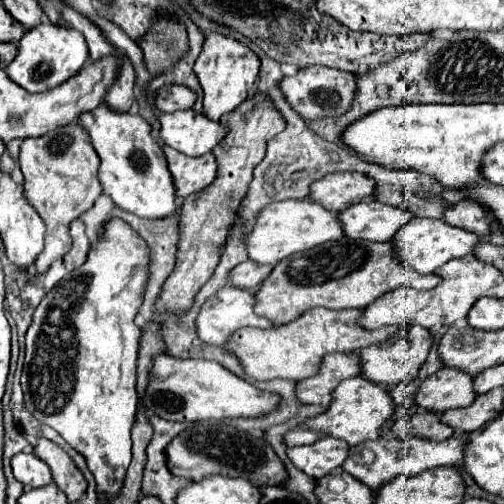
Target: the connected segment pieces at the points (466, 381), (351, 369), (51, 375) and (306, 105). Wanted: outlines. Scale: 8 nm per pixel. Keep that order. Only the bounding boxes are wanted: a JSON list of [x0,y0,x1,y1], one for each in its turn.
[[415,366,475,412],[297,354,361,404],[21,218,149,496],[281,66,357,122]]

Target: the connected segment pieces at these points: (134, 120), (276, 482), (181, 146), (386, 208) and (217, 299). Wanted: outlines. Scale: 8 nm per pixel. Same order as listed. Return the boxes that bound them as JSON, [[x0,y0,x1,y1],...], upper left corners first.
[[79,104,177,220],[167,424,289,488],[159,110,227,156],[339,198,415,242],[197,286,275,346]]

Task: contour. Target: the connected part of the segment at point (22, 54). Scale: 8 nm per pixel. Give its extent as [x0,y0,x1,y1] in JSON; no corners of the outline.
[5,22,89,92]

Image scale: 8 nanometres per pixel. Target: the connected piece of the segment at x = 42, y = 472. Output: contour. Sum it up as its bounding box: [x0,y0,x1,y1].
[11,452,53,488]

